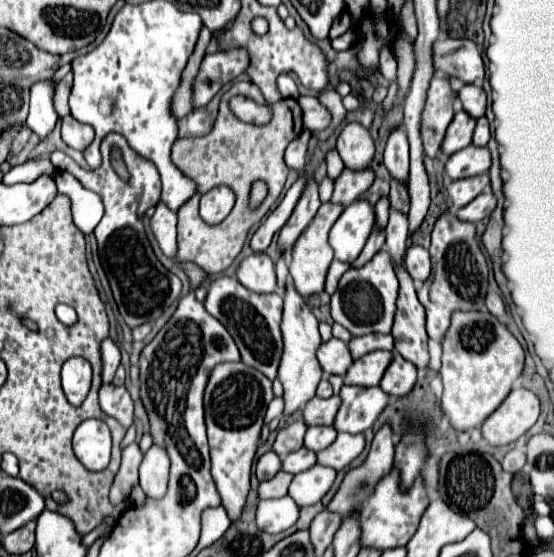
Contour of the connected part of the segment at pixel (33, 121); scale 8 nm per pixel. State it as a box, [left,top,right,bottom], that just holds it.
[26,66,70,138]

